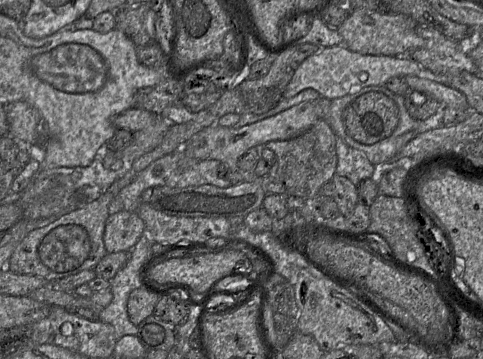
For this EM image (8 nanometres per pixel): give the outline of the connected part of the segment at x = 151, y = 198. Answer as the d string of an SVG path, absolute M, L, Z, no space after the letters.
M245 181L225 188L210 184L184 188L155 186L142 193L142 202L172 216L233 218L246 217L248 213L262 207L265 196L265 191L258 183Z

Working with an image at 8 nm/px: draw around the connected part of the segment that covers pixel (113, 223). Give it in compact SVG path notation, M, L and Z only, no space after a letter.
M119 211L109 214L103 241L108 253L130 251L145 231L145 224L136 212Z

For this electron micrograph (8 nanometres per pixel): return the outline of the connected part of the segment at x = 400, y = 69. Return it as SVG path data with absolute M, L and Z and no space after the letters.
M344 44L324 47L304 59L295 70L283 92L283 99L290 99L305 89L314 89L322 98L333 100L356 93L367 86L385 85L396 76L426 74L421 65L410 55L369 55L354 52Z

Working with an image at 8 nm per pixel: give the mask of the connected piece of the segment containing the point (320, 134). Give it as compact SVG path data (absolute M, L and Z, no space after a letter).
M318 119L309 130L295 138L270 141L264 145L264 148L272 150L276 155L272 174L283 183L287 195L304 199L318 195L322 185L330 181L336 174L338 162L336 135L323 119Z

